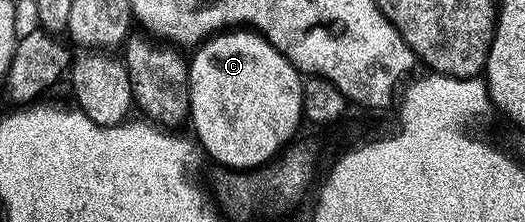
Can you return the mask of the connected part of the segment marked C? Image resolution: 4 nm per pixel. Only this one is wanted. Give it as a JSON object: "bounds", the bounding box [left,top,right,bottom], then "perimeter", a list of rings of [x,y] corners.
{"bounds":[188,27,303,171],"perimeter":[[[248,27],[215,33],[192,53],[188,58],[189,121],[197,132],[200,148],[208,156],[210,153],[218,166],[238,171],[252,171],[272,162],[298,136],[297,128],[303,125],[302,74],[267,38]]]}

